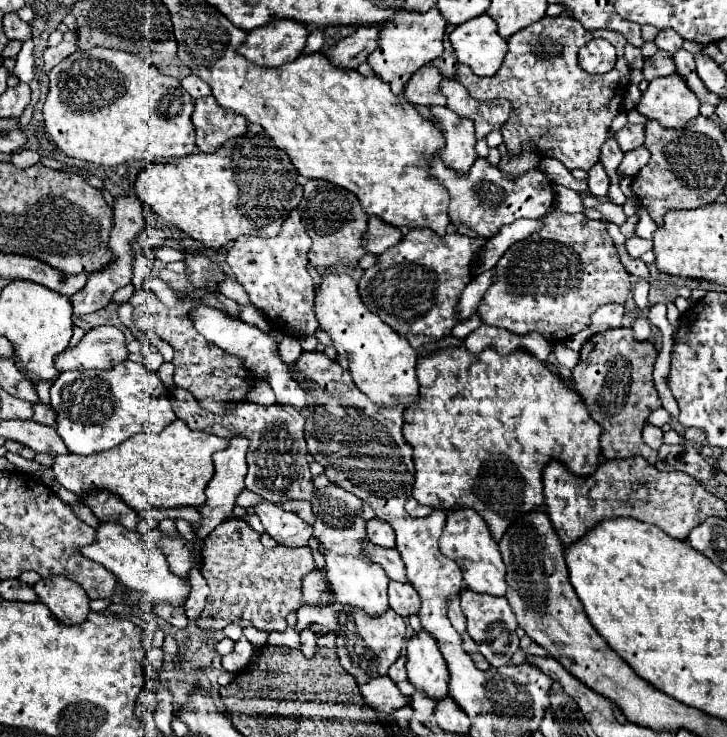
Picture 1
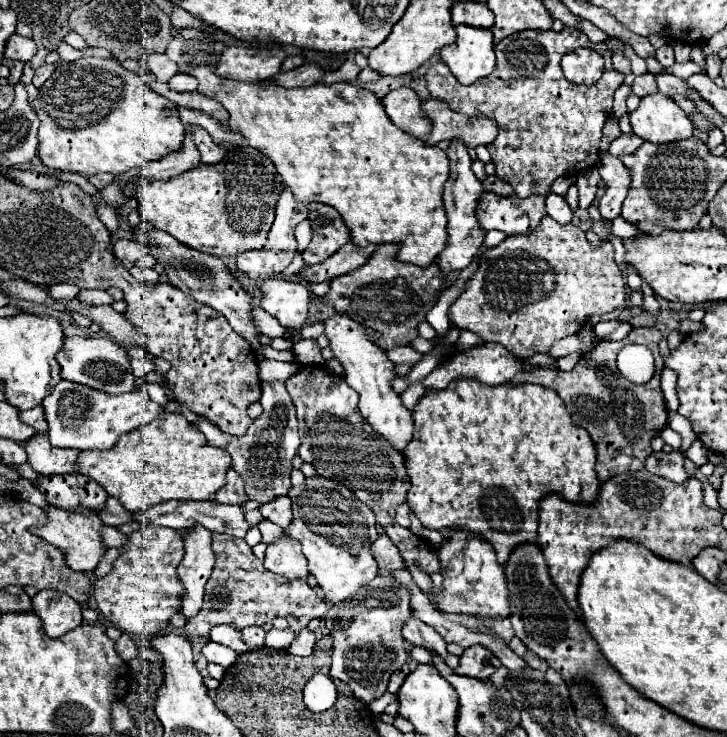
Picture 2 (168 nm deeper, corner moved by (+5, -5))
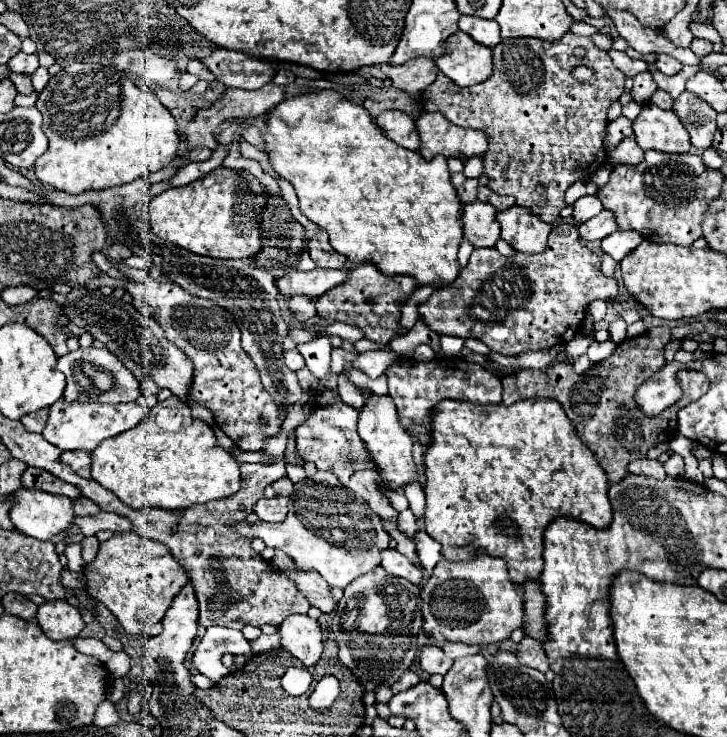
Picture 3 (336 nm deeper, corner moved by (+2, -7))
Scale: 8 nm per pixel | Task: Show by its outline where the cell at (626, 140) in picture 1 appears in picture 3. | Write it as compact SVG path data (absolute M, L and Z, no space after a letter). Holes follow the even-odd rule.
M627 137L627 139L623 139L623 141L609 153L609 161L611 161L613 165L617 165L617 163L631 163L631 165L635 165L635 163L643 161L643 151L639 149L635 137Z

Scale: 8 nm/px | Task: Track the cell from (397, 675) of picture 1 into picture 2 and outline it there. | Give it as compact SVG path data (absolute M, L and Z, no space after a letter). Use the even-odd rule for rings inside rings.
M402 665L398 671L394 671L392 677L390 677L390 683L388 683L388 691L390 691L390 693L398 693L400 685L404 683L404 679L406 679L408 673L410 673L410 667L408 667L408 665Z

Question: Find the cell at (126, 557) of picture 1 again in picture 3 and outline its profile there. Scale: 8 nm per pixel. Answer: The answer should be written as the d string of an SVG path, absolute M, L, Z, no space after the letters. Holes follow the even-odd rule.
M21 487L11 493L9 519L17 531L39 541L49 541L71 529L71 519L75 517L71 505L69 497Z

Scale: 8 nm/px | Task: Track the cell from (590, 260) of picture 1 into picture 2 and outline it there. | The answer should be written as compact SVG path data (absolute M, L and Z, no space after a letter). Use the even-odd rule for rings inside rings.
M546 215L546 217L540 221L540 225L538 225L530 235L516 235L516 237L512 235L512 237L506 237L504 243L500 243L500 245L494 247L492 251L484 253L484 257L480 259L480 267L478 267L474 279L468 281L468 287L464 287L464 293L452 303L452 307L448 309L448 317L450 317L450 321L452 321L458 329L468 329L468 331L476 333L478 337L482 337L484 341L502 343L502 345L504 345L508 351L512 351L514 355L518 355L518 357L522 357L522 359L528 359L528 357L532 357L532 355L536 355L536 353L548 353L550 347L552 347L556 341L560 341L560 339L564 339L564 337L568 337L568 335L578 333L592 315L604 315L604 313L610 313L610 311L614 311L614 309L624 309L624 307L626 307L626 283L624 283L622 271L620 271L618 265L614 263L612 243L610 243L610 241L600 241L600 245L594 247L594 245L586 239L586 235L584 235L584 231L582 231L580 227L576 227L574 223L562 225L562 223L558 223L558 221L554 221L552 217Z

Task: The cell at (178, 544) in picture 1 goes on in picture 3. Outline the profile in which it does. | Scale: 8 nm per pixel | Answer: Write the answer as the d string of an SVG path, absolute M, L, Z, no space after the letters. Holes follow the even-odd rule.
M135 531L115 533L111 539L103 541L95 559L85 565L83 575L87 593L103 603L129 635L139 635L145 627L159 623L175 595L179 595L189 581L187 573L183 573L183 567L165 545L147 541Z

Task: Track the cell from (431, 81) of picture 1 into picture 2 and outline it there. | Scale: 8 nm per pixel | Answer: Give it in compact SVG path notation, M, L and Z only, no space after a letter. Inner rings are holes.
M400 87L396 91L390 91L384 99L384 109L392 123L396 123L406 133L412 133L414 137L426 141L432 131L432 119L424 115L420 97L410 87Z

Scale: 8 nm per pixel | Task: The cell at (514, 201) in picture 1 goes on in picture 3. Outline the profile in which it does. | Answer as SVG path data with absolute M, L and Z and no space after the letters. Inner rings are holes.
M513 205L507 211L497 213L501 223L501 239L521 253L541 253L547 247L551 225L543 223L529 209Z

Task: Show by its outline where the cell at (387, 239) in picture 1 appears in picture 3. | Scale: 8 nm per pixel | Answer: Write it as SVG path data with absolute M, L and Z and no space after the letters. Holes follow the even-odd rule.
M287 269L285 275L281 275L275 285L281 295L307 295L311 299L319 297L327 289L339 285L347 277L347 269L313 269L313 271L297 271Z

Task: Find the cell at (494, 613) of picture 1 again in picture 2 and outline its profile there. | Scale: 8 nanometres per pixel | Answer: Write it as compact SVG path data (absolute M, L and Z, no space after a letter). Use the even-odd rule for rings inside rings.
M472 645L472 647L464 649L464 653L460 657L460 667L456 669L456 673L468 675L468 677L478 677L478 679L488 679L500 665L502 665L500 659L488 647Z

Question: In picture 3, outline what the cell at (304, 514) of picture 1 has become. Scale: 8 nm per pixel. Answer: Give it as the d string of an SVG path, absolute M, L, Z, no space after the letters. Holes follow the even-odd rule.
M273 497L273 499L259 499L257 505L253 507L253 513L261 519L261 521L283 521L283 517L287 515L287 501L289 497Z

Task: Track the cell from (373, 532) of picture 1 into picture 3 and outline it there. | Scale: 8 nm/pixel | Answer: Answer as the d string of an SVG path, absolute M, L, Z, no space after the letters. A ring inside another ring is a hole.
M385 549L383 557L381 557L381 567L389 573L393 573L395 577L403 577L415 585L421 583L423 579L423 571L407 557L403 557L401 553L397 553L395 549Z

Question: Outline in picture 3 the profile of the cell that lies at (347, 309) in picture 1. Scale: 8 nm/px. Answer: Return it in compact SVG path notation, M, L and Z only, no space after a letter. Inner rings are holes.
M387 395L371 397L371 405L365 405L363 411L359 413L357 431L369 451L371 461L375 463L375 469L381 475L381 483L387 489L393 489L393 491L405 489L409 483L417 481L417 465L415 465L413 453L411 453L413 441L407 435L407 431L399 425L399 415L395 413L395 405Z

